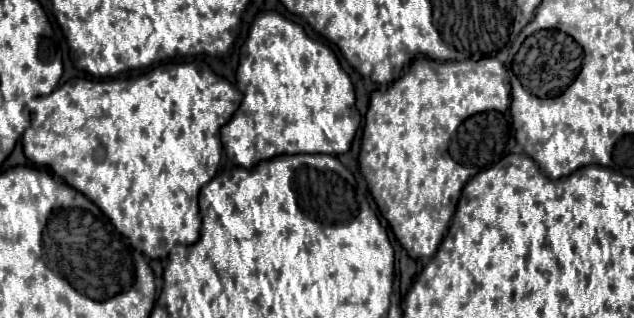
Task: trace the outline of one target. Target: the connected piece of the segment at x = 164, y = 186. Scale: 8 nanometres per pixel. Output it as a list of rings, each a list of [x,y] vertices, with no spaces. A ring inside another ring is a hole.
[[[191,60],[191,62],[183,62],[183,64],[167,62],[167,64],[161,64],[161,66],[141,74],[141,76],[133,76],[133,78],[125,78],[125,80],[123,78],[121,80],[83,80],[83,78],[77,78],[77,80],[65,82],[61,88],[57,88],[49,96],[33,98],[29,102],[31,126],[23,132],[23,150],[25,150],[25,156],[33,164],[51,168],[71,188],[79,190],[83,196],[87,196],[91,202],[95,202],[95,206],[99,206],[111,218],[113,226],[125,236],[125,240],[132,249],[141,250],[143,254],[147,254],[153,260],[163,260],[169,256],[169,252],[175,244],[191,246],[199,240],[199,234],[201,234],[201,216],[199,216],[199,206],[197,206],[199,192],[207,182],[211,182],[211,178],[215,178],[215,174],[219,170],[221,150],[223,150],[221,128],[233,118],[241,100],[243,100],[243,94],[237,88],[233,88],[227,80],[213,74],[211,68],[201,60]]]

